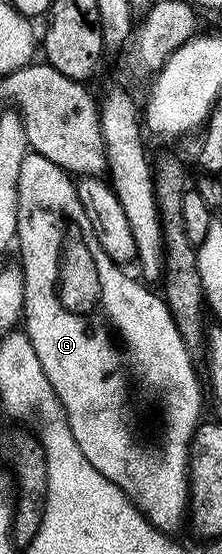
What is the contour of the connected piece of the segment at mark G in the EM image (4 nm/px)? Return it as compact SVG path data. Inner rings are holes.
M30 153L22 161L22 169L18 173L18 225L16 226L16 243L20 247L18 265L24 271L24 313L22 327L28 340L34 345L34 353L38 353L38 361L42 361L42 369L54 389L54 393L62 401L66 409L66 417L70 421L70 433L74 433L74 441L78 441L78 449L86 456L86 461L102 473L118 489L122 489L125 497L160 531L176 533L180 522L185 522L186 512L190 507L190 488L188 486L188 456L192 434L202 422L200 406L204 403L204 395L200 392L200 379L196 376L196 367L192 364L194 355L188 351L176 328L175 321L168 311L168 306L159 294L151 291L139 278L131 279L125 268L111 260L108 254L98 245L98 237L90 225L90 217L86 217L86 209L82 209L82 201L78 201L76 184L73 176L63 167L54 165L46 157Z

